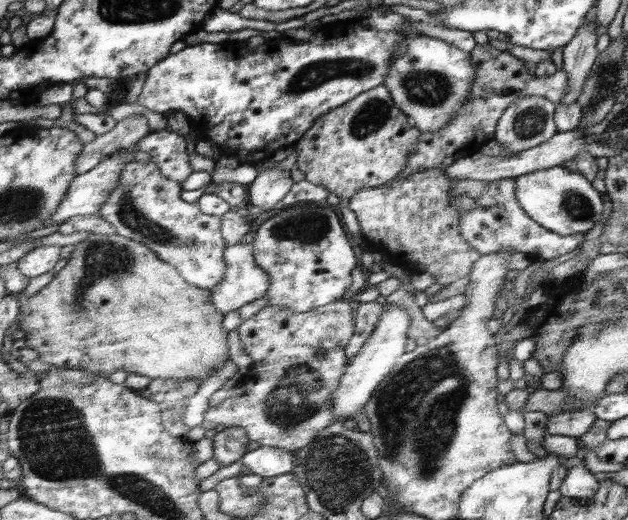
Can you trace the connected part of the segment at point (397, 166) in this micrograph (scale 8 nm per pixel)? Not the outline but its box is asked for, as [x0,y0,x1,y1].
[294,86,420,198]

